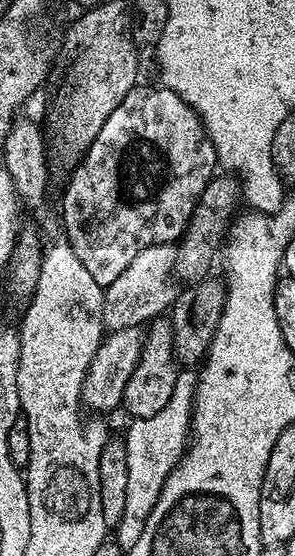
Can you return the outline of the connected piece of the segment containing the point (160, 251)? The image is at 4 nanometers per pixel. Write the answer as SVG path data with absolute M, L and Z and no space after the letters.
M174 243L149 246L125 266L117 282L106 285L103 294L103 326L108 333L139 328L162 317L171 308L177 295Z

